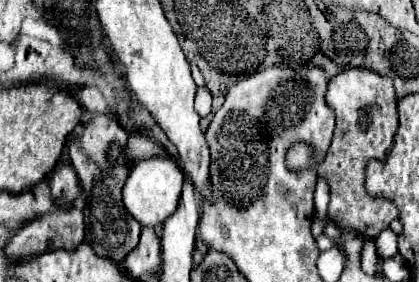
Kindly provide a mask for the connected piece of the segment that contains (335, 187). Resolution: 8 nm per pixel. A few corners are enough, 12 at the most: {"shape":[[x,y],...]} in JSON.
{"shape":[[348,68],[330,80],[336,130],[316,172],[330,218],[376,238],[400,214],[366,192],[386,160],[398,100],[386,76]]}

